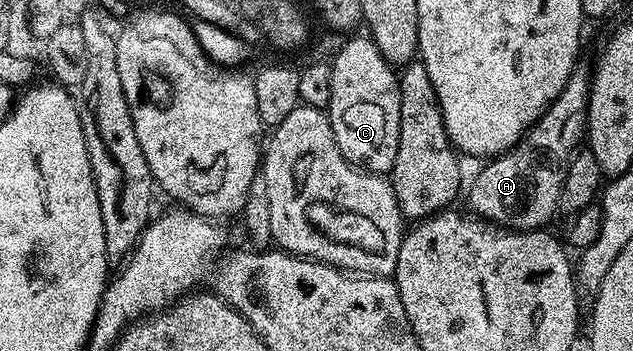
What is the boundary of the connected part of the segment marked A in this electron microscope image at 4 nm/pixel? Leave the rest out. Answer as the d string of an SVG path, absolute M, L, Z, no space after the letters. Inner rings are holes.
M574 68L563 91L528 133L506 153L486 160L473 182L468 182L470 214L509 231L537 231L548 226L545 224L561 203L565 172L587 133L591 73L581 68Z

